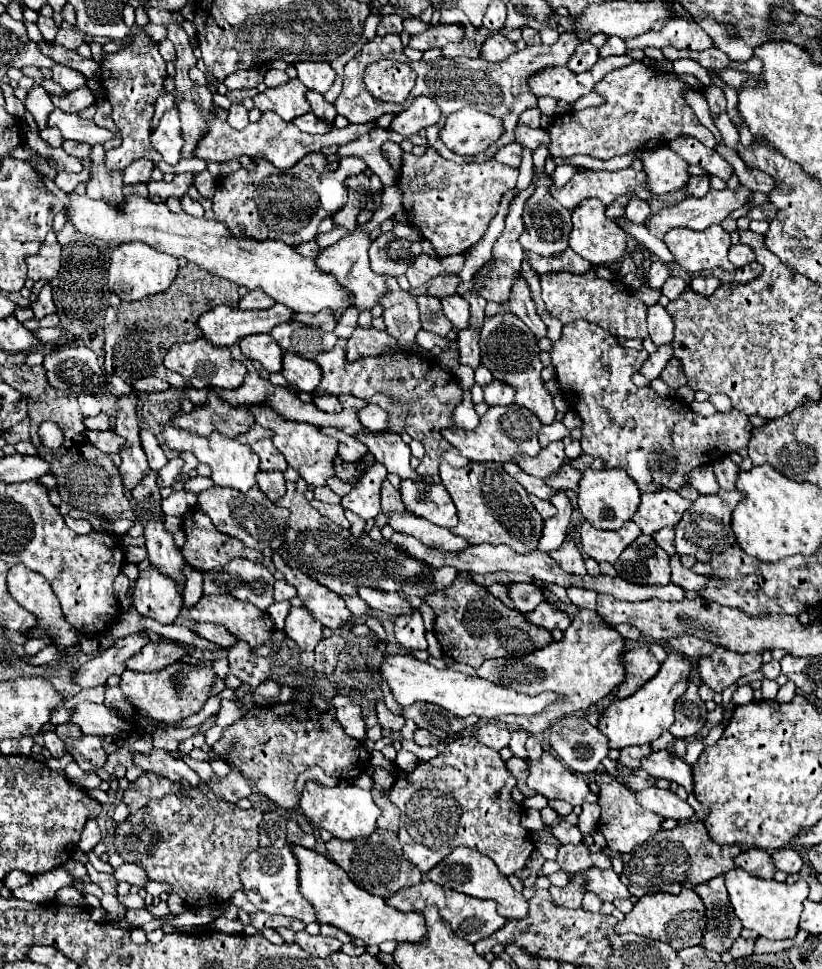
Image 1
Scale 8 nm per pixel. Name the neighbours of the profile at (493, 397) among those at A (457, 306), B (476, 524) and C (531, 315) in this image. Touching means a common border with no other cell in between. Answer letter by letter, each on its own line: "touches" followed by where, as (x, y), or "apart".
A: apart
B: apart
C: apart

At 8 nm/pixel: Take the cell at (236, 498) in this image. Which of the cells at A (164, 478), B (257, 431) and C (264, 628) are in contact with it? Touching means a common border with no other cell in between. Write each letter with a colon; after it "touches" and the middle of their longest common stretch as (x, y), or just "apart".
A: apart
B: apart
C: apart

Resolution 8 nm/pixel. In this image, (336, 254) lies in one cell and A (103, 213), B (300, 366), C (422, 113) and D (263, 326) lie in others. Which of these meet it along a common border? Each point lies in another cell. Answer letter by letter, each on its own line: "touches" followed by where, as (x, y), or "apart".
A: touches (335, 280)
B: apart
C: apart
D: apart

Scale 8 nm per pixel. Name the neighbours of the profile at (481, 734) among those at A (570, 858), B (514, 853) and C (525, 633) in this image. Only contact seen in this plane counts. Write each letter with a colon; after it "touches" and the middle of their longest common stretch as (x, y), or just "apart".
A: apart
B: touches (485, 744)
C: apart

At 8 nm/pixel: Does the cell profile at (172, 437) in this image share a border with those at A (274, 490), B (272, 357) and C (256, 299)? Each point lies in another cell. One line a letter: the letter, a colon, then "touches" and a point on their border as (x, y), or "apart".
A: touches (255, 477)
B: apart
C: apart

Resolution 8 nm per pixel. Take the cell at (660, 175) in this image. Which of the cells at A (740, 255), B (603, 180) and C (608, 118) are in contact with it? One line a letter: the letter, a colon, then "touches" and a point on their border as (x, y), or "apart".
A: apart
B: touches (649, 183)
C: touches (653, 148)

